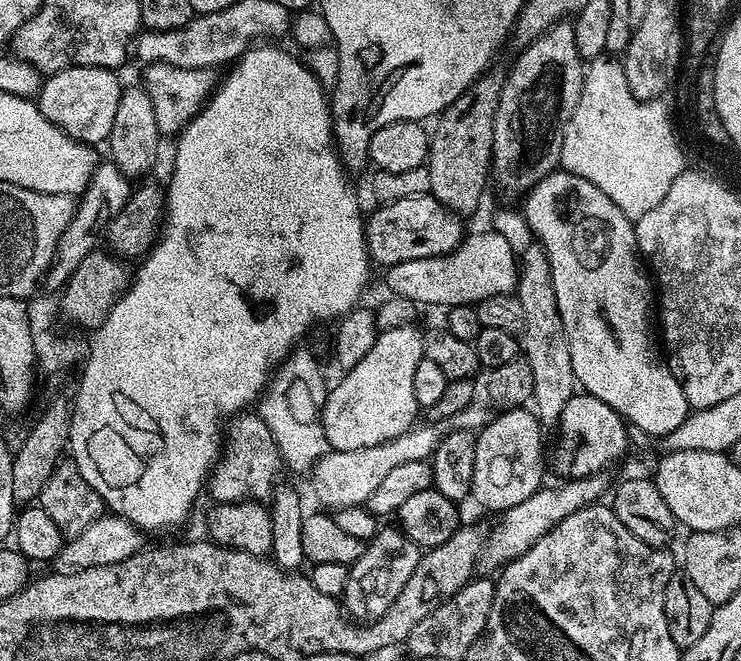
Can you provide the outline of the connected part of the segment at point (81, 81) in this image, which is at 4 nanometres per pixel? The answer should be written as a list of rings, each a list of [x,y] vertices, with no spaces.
[[[67,68],[61,72],[51,73],[41,83],[38,93],[40,113],[54,126],[58,126],[70,138],[89,146],[100,146],[110,134],[110,126],[114,126],[114,114],[118,111],[118,98],[122,91],[122,83],[117,73],[110,68]]]

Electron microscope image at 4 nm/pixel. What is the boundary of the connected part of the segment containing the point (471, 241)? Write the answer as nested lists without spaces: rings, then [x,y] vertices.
[[[493,230],[465,235],[460,245],[446,256],[418,258],[410,262],[391,265],[387,291],[394,296],[412,300],[417,306],[424,304],[477,305],[491,296],[515,293],[518,279],[518,256],[502,234]]]

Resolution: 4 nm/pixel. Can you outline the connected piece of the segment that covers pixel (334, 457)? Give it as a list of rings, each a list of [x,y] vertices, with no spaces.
[[[473,402],[470,406],[466,406],[466,410],[458,410],[458,414],[454,414],[449,420],[417,423],[410,430],[406,430],[406,434],[398,434],[398,438],[390,442],[382,442],[378,446],[362,446],[362,450],[325,452],[312,467],[310,473],[312,492],[316,495],[317,502],[320,503],[317,505],[328,510],[359,504],[367,505],[370,494],[374,494],[374,489],[386,478],[386,474],[390,474],[390,470],[395,470],[405,462],[428,460],[446,433],[476,432],[486,427],[490,419],[490,412],[483,403],[481,404]]]

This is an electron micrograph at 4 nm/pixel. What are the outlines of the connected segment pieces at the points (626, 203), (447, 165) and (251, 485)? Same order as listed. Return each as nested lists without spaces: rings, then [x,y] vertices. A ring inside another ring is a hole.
[[[597,58],[587,65],[580,101],[562,134],[560,158],[563,171],[586,178],[586,182],[594,182],[594,186],[598,186],[598,190],[602,190],[602,194],[606,194],[606,198],[610,198],[614,206],[618,206],[618,210],[633,222],[646,214],[646,210],[654,210],[654,206],[666,198],[666,190],[674,186],[674,178],[678,178],[680,173],[680,155],[677,155],[668,127],[672,116],[664,102],[660,98],[634,98],[626,82],[623,63],[616,58]]]
[[[492,75],[478,77],[467,90],[458,94],[458,98],[440,113],[435,121],[436,129],[433,127],[430,132],[426,161],[430,194],[461,218],[467,218],[479,206],[484,187],[490,184],[494,118],[504,85],[499,75]]]
[[[252,410],[231,417],[227,424],[228,441],[223,441],[222,455],[209,471],[206,492],[213,496],[211,499],[217,504],[233,504],[239,500],[267,501],[281,479],[280,468],[282,472],[280,451],[270,428]]]

